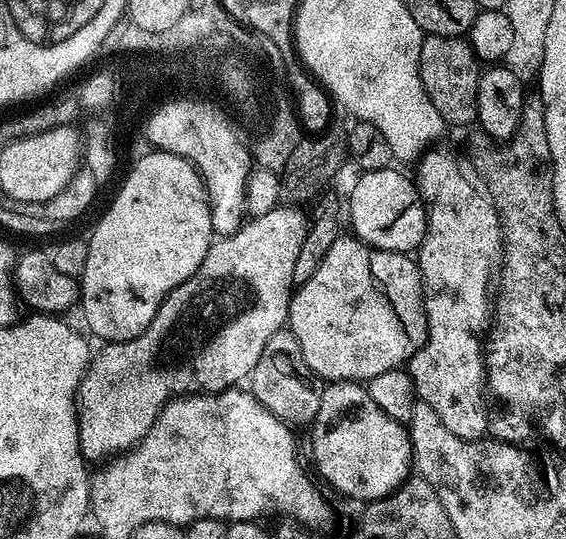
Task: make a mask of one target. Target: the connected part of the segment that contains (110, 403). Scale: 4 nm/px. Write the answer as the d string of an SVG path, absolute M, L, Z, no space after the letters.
M293 203L278 204L276 209L267 211L267 215L249 217L241 228L229 233L226 237L217 237L210 245L203 263L199 263L199 271L191 279L184 281L179 287L175 287L165 296L165 302L159 307L155 319L140 333L134 341L115 341L102 344L101 350L92 354L89 368L85 370L81 380L81 388L77 391L77 430L79 431L79 447L86 462L100 462L108 455L117 455L126 449L133 448L138 441L144 439L147 431L155 423L155 419L161 414L161 408L172 398L178 395L190 393L221 393L225 389L240 386L252 374L255 363L259 363L259 355L263 355L263 347L267 347L267 339L275 335L281 329L286 328L289 320L289 301L295 292L293 272L295 271L295 259L299 259L299 247L303 247L303 239L307 235L311 221L305 218L304 208Z

